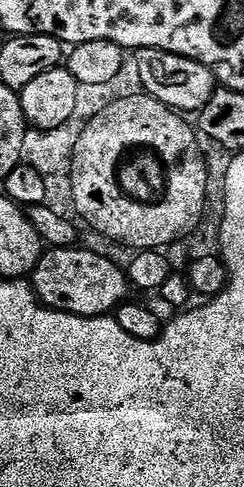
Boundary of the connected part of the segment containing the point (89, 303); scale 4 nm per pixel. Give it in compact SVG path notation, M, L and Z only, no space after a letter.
M80 245L53 247L45 250L44 254L40 256L40 263L32 271L30 286L45 307L51 307L53 311L65 311L71 315L81 315L82 317L111 316L116 308L129 298L128 291L130 292L128 272L115 258L100 257Z

